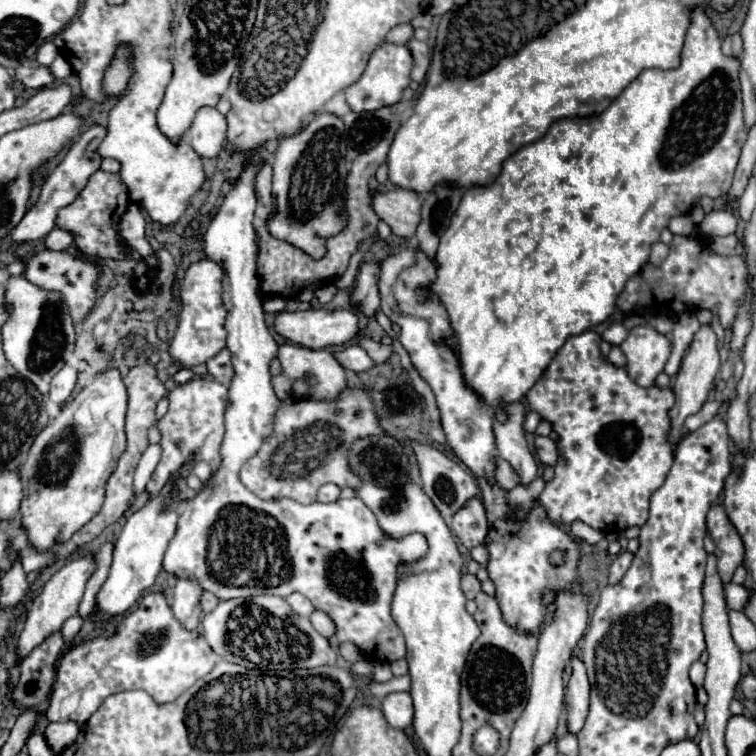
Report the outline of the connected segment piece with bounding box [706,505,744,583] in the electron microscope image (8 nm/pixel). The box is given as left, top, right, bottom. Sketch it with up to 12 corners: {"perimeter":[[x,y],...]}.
{"perimeter":[[722,505],[710,507],[706,525],[718,573],[730,583],[744,561],[742,539]]}

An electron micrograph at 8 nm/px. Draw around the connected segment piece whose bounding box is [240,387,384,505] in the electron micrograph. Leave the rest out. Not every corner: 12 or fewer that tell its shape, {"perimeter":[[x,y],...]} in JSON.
{"perimeter":[[362,387],[280,401],[240,481],[262,499],[356,489],[358,437],[382,437]]}

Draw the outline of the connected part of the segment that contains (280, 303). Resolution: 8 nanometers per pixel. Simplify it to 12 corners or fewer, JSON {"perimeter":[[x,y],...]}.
{"perimeter":[[264,297],[262,309],[266,313],[282,311],[286,301],[282,297]]}

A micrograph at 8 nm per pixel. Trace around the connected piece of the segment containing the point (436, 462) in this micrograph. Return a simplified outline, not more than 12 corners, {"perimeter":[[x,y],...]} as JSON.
{"perimeter":[[410,441],[424,493],[450,519],[478,493],[472,473]]}

